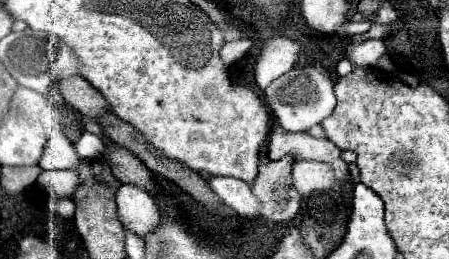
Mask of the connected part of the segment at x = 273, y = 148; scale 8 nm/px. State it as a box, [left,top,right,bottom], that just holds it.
[268,124,348,184]

